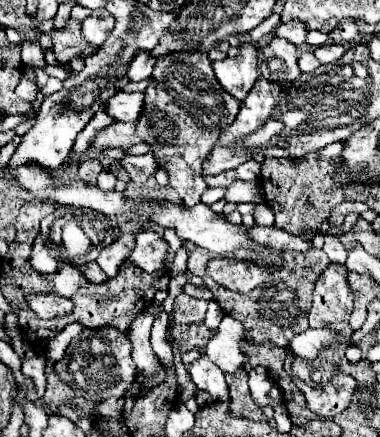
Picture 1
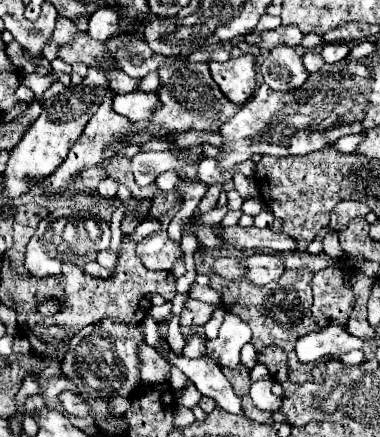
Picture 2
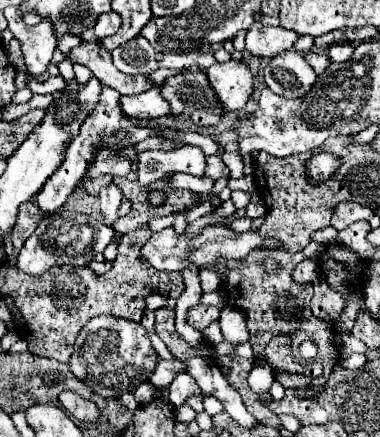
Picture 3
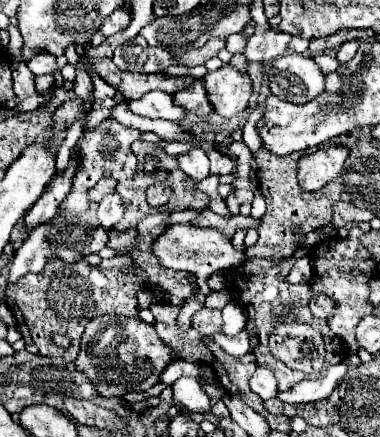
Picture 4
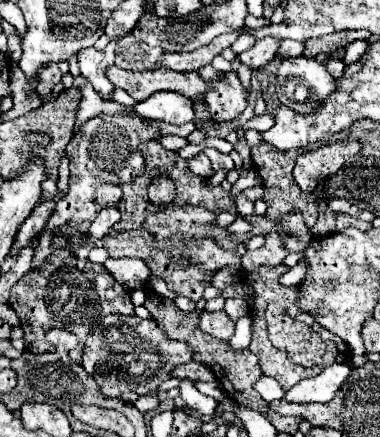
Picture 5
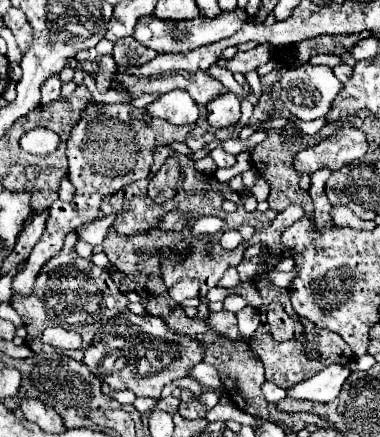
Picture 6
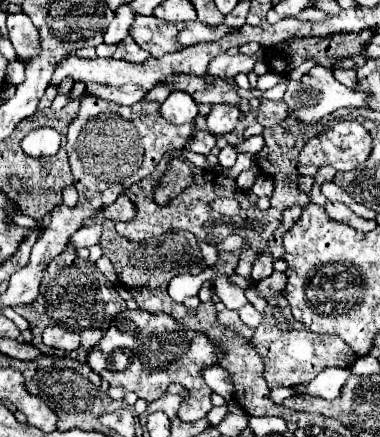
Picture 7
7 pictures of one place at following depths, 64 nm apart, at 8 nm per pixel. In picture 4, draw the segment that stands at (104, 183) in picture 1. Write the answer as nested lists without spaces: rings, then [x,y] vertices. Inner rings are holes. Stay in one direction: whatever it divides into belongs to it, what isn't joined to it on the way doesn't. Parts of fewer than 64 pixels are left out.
[[[118,192],[106,194],[98,206],[98,224],[106,230],[110,230],[124,214],[124,200]]]

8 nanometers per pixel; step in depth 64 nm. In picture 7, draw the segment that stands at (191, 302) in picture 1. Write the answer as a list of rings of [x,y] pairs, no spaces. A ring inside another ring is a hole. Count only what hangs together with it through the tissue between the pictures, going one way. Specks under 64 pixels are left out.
[[[222,310],[222,312],[218,312],[218,314],[216,314],[216,320],[218,320],[220,326],[230,328],[232,332],[236,332],[238,336],[244,336],[246,340],[250,340],[252,334],[254,334],[250,328],[246,328],[246,326],[240,322],[238,312],[234,312],[234,310]]]

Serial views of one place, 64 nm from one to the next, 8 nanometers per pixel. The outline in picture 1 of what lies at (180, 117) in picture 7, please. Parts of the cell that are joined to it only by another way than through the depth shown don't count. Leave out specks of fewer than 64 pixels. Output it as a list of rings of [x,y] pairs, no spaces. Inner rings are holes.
[[[116,92],[108,102],[108,116],[112,116],[118,122],[136,122],[140,116],[142,104],[144,104],[144,94],[142,92]]]

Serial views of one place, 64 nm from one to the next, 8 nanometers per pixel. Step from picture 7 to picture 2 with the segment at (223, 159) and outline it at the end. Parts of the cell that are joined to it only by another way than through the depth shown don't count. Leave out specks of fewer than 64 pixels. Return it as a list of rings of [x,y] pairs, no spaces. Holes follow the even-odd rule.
[[[204,158],[198,168],[198,178],[206,184],[226,184],[232,180],[232,170],[218,170],[214,158]]]

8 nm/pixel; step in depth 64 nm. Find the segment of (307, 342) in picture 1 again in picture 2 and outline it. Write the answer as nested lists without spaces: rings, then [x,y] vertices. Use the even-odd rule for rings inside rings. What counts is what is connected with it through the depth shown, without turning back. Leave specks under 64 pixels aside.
[[[326,326],[320,332],[310,332],[296,340],[296,354],[304,364],[328,354],[342,356],[354,348],[362,348],[362,340],[356,340],[356,336],[348,334],[342,326]]]

